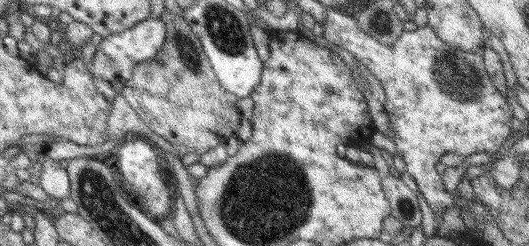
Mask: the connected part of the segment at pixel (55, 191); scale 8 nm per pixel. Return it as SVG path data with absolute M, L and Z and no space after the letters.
M46 156L40 178L42 188L52 198L61 200L73 196L68 168L63 168L60 161Z

